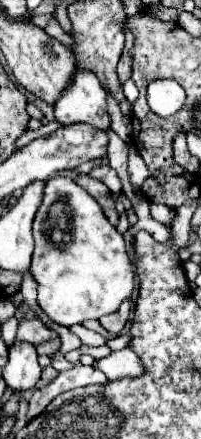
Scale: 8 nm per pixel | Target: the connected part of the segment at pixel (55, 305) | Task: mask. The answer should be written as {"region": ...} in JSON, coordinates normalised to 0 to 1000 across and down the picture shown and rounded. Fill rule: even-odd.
{"region":[[[264,401],[224,415],[214,460],[164,501],[164,542],[174,574],[154,597],[154,629],[184,642],[184,688],[274,738],[363,743],[413,738],[443,724],[493,729],[522,715],[582,711],[592,697],[652,679],[672,624],[622,547],[582,519],[542,510],[532,492],[512,492],[493,465],[473,465],[473,456],[453,456],[453,446],[433,446],[433,437],[363,415],[363,405]]]}

